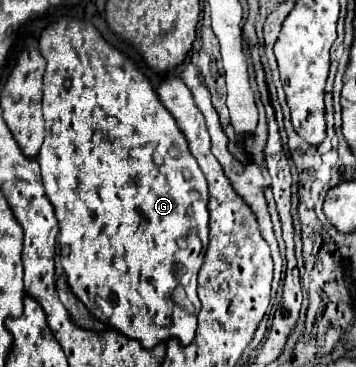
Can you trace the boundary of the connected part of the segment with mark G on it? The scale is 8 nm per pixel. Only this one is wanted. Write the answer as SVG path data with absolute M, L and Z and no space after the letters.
M60 17L52 25L48 25L40 35L40 53L46 59L46 75L44 75L44 121L46 121L46 137L44 145L38 153L38 163L42 169L42 181L46 187L46 195L50 203L54 205L58 223L60 223L60 261L64 267L64 273L68 277L68 285L74 291L74 295L90 309L90 313L106 323L108 327L120 331L128 339L140 341L144 347L154 347L160 341L166 341L170 337L180 339L182 345L188 345L194 339L196 333L196 317L200 313L200 299L196 295L196 275L202 267L202 255L206 253L208 243L208 183L204 173L200 171L194 155L188 149L186 137L178 131L178 125L174 123L174 117L166 107L162 107L162 101L158 101L158 95L148 81L148 77L138 69L138 65L126 57L122 51L112 47L100 31L86 21L72 19L72 17Z

